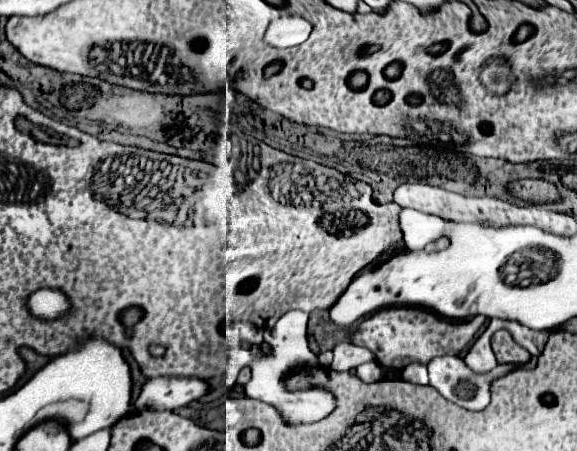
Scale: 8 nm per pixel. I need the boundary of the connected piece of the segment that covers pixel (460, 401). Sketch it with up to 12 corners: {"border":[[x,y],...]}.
{"border":[[460,356],[428,364],[430,386],[446,400],[480,412],[490,404],[492,380],[513,371],[470,370]]}

